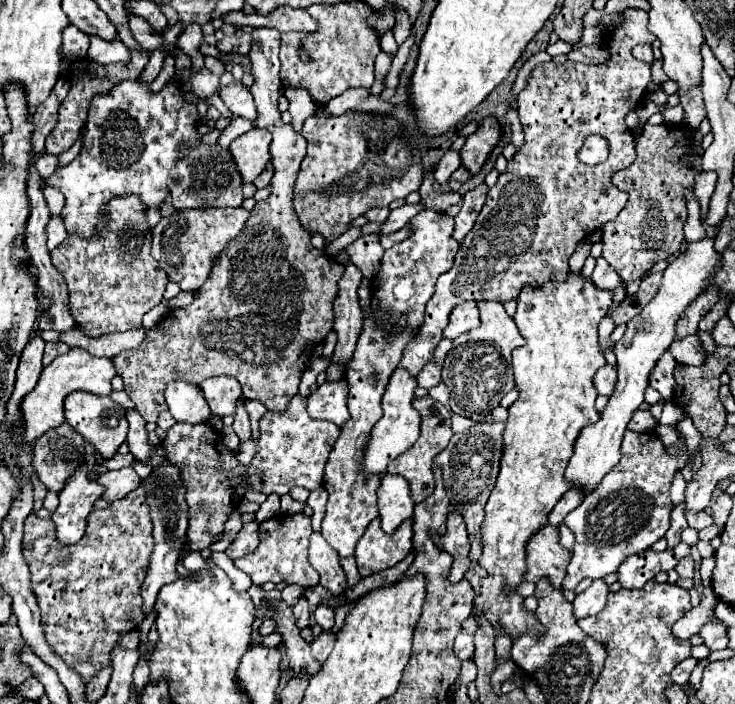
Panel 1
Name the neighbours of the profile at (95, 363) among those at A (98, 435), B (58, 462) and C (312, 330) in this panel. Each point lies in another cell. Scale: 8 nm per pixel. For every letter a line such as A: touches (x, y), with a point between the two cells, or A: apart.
A: touches (75, 391)
B: touches (48, 430)
C: touches (114, 365)

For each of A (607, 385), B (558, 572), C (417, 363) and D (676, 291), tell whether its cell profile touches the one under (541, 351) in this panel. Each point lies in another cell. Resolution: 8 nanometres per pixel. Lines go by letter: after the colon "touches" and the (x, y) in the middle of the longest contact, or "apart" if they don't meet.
A: touches (594, 376)
B: touches (526, 546)
C: touches (542, 284)
D: touches (573, 448)

